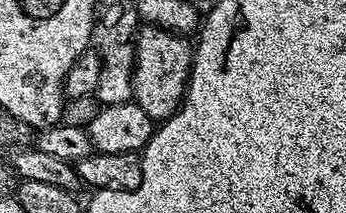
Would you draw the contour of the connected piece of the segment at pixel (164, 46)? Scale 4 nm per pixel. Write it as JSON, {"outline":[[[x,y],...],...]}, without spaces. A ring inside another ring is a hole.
{"outline":[[[141,26],[136,37],[136,67],[132,70],[132,97],[152,120],[168,119],[180,108],[192,76],[194,47],[185,36],[166,27]]]}

